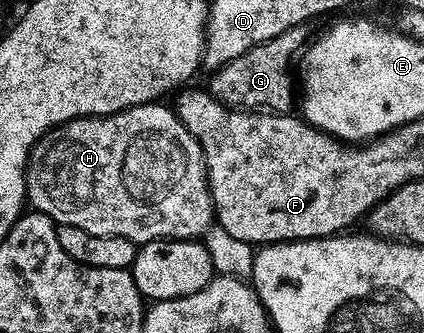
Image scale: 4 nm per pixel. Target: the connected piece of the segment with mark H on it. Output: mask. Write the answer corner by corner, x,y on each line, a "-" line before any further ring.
148,102
144,106
135,106
129,110
120,110
117,114
106,114
103,118
76,118
72,122
65,122
55,130
49,130
35,146
32,155
28,157
26,171
26,190
30,195
30,206
33,211
39,212
59,223
60,226
77,226
82,232
90,232
94,236
107,238
125,238
137,244
158,242
169,238
187,238
200,240
211,226
214,226
214,211
212,208
212,193
208,191
208,169
204,163
204,153
198,140
190,134
187,128
180,123
175,109
168,110
164,104

